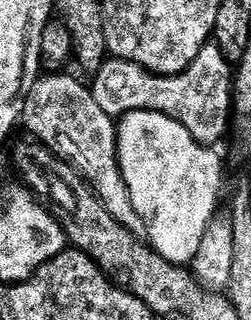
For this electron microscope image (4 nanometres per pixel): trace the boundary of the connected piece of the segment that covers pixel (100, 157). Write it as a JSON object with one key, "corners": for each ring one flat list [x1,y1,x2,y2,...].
{"corners":[[66,72,40,76,24,98,22,126,38,142,50,148,56,156,70,163,84,176,95,195,111,217,137,236,144,236,144,222,134,209,120,171,118,158,118,128,114,118,101,109,90,86]]}

